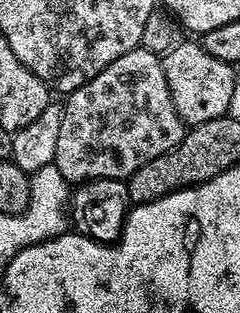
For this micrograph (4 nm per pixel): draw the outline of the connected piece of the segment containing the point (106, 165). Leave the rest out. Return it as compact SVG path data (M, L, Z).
M142 46L122 54L102 74L67 93L65 100L54 162L72 186L86 180L127 181L146 162L174 150L186 133L166 86L161 57Z

